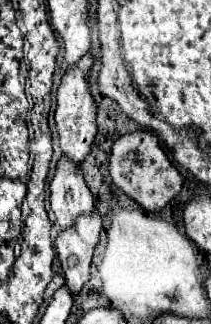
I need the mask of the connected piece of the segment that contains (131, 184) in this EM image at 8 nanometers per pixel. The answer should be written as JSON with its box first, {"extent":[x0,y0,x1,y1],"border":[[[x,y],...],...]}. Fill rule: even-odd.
{"extent":[110,131,182,213],"border":[[[134,131],[114,141],[110,157],[110,177],[120,191],[124,191],[130,199],[152,213],[162,211],[180,193],[182,187],[182,175],[162,151],[158,137],[150,131]]]}

